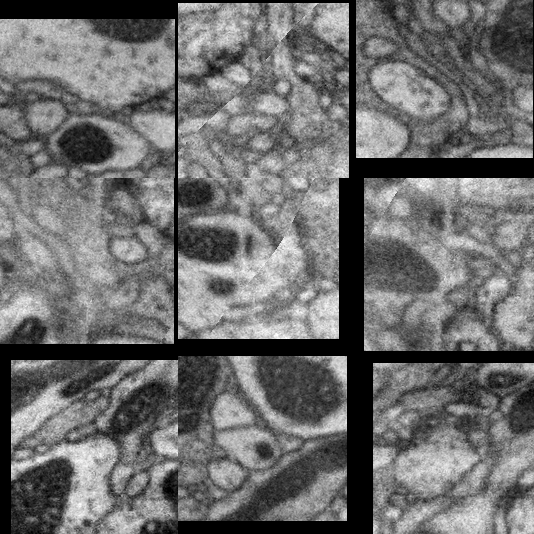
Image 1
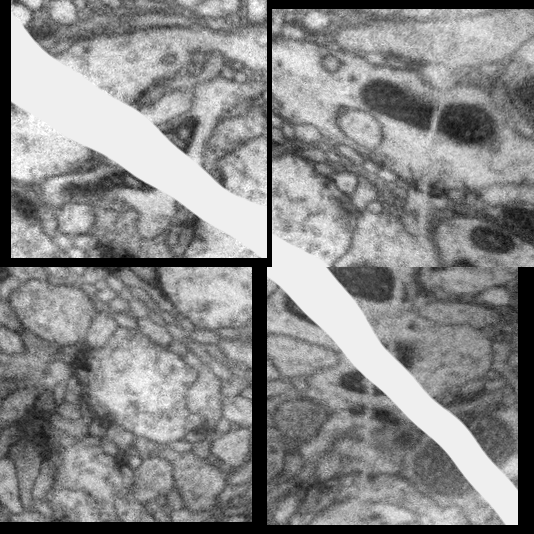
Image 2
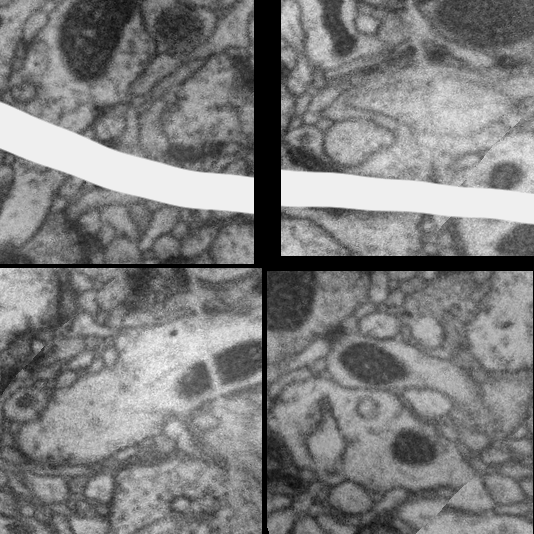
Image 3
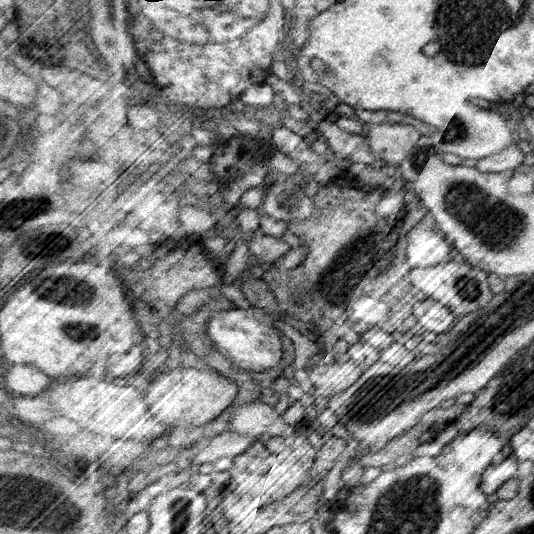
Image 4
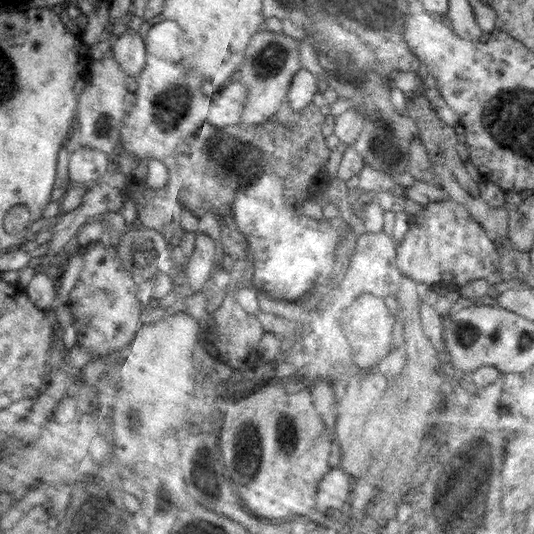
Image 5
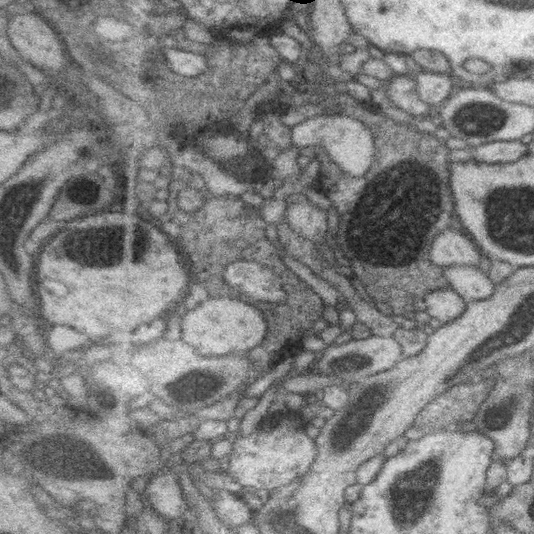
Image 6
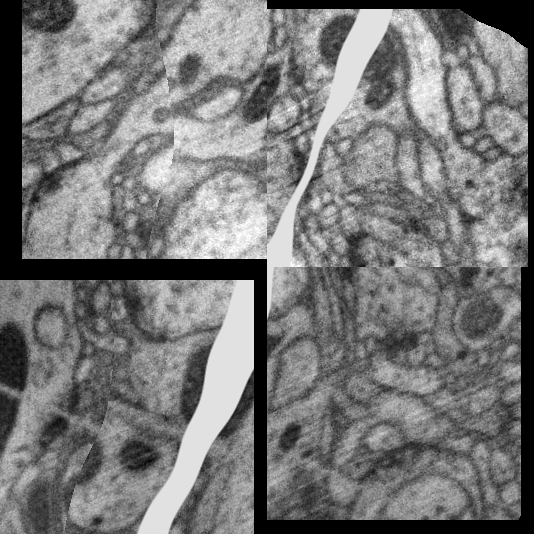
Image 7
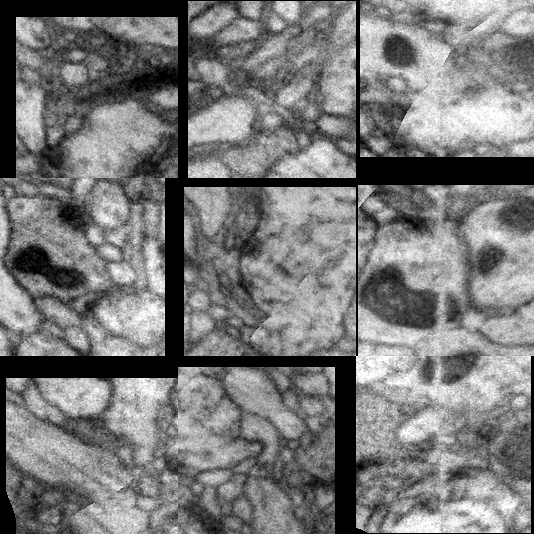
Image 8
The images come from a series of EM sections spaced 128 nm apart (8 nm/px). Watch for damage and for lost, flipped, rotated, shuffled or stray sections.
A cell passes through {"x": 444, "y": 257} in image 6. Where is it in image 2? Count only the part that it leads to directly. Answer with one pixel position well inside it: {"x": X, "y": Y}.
{"x": 166, "y": 107}

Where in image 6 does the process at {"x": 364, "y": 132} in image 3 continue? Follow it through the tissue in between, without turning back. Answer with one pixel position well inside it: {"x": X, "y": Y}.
{"x": 223, "y": 326}

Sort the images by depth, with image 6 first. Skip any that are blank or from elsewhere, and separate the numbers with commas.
6, 1, 4, 5, 3, 7, 2, 8

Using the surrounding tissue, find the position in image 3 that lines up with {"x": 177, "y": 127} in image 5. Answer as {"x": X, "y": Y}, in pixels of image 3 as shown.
{"x": 413, "y": 430}

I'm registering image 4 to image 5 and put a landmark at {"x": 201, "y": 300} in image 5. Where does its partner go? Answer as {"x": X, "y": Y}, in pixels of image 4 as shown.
{"x": 210, "y": 243}

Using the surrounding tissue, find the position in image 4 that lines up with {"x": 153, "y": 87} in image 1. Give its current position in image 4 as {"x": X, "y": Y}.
{"x": 523, "y": 75}

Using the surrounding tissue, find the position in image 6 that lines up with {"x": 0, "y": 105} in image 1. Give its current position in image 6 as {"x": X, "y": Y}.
{"x": 380, "y": 80}

